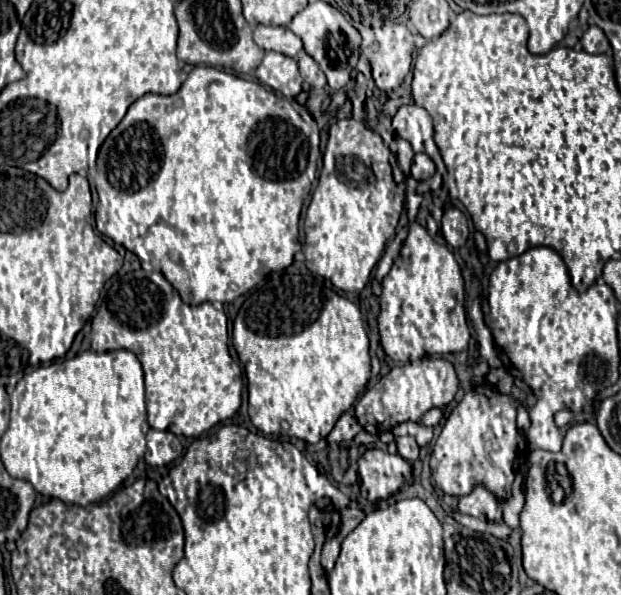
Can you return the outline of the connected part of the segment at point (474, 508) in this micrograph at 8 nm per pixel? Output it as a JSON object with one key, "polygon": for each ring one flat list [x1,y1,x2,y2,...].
{"polygon":[[476,485,472,493,460,497,458,511,472,517,486,517,488,521,496,522,502,519,500,500,488,491,484,485]]}

